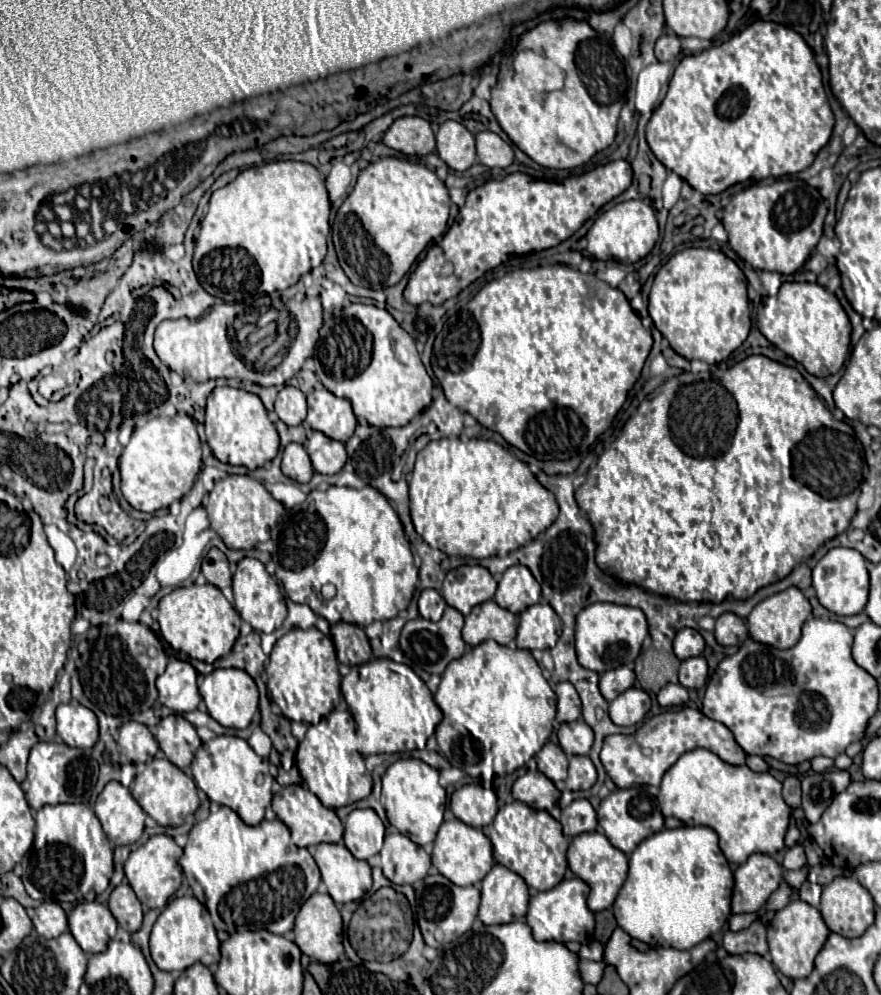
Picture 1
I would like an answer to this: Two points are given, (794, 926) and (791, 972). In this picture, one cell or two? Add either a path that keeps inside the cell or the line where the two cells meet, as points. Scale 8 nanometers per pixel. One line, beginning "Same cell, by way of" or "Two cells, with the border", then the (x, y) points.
Same cell, by way of (788, 949)

